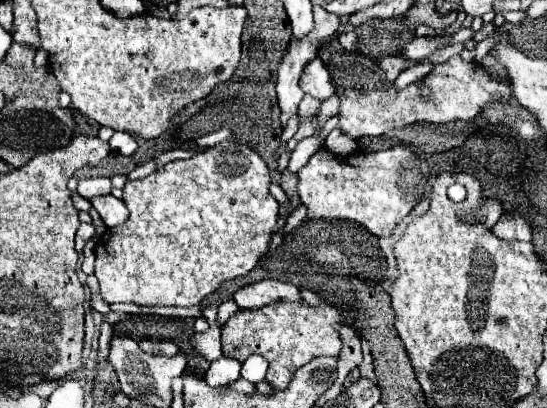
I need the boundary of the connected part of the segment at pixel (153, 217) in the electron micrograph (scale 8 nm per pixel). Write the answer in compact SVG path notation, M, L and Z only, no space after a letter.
M224 140L212 148L206 148L204 152L196 154L190 160L176 160L172 164L166 164L164 168L158 168L154 174L140 178L140 180L128 180L124 186L124 204L130 210L130 218L116 226L116 228L108 228L104 236L98 238L96 242L96 262L94 262L94 276L100 282L100 294L108 304L114 302L132 302L132 304L140 304L140 306L194 306L200 304L204 296L212 294L222 282L238 278L238 276L246 276L260 260L262 254L266 254L270 238L274 234L274 230L278 228L278 202L274 200L274 196L268 192L268 184L270 184L270 170L264 164L264 160L246 144L238 144L232 140Z

